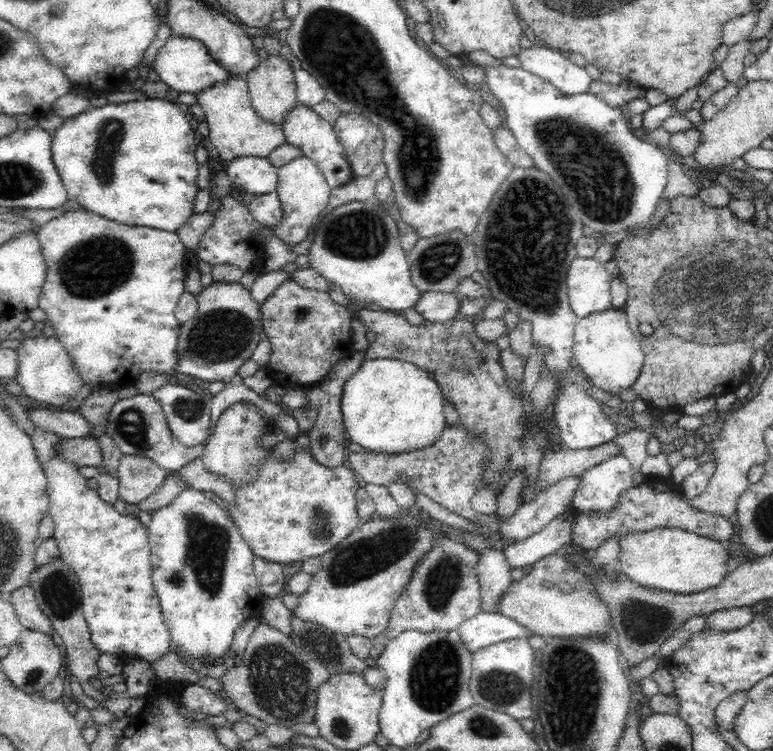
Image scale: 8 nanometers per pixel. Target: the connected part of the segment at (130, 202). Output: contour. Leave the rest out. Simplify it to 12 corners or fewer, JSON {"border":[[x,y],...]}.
{"border":[[169,100],[64,119],[67,197],[128,226],[193,214],[198,134]]}

